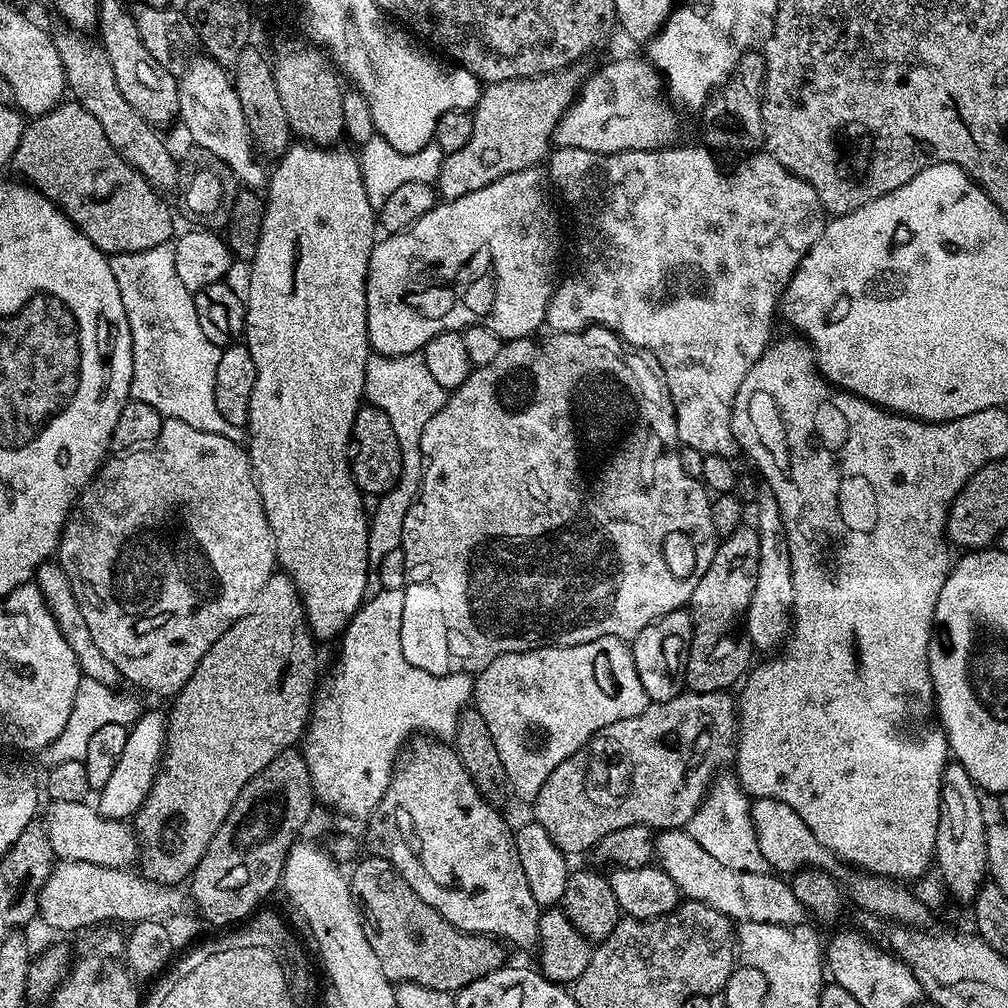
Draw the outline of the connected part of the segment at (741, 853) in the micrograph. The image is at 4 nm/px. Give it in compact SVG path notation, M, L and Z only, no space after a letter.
M730 770L720 772L712 779L703 802L684 830L722 866L744 873L768 872L770 867L762 855L751 818L751 803L736 774Z

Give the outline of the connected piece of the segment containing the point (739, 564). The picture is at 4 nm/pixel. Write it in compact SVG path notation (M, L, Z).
M738 527L717 543L716 553L706 574L702 574L698 586L694 586L690 601L692 645L684 671L685 685L691 691L722 692L731 689L731 684L749 671L754 649L748 641L742 621L750 606L757 578L758 534L755 527Z

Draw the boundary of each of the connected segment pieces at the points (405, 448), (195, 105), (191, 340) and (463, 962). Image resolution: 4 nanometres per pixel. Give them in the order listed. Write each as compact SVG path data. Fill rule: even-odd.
M411 352L405 356L372 354L366 362L364 394L371 407L382 410L382 414L390 418L390 426L394 426L402 454L400 481L375 501L376 509L371 509L370 512L368 558L369 561L379 562L386 558L386 554L390 554L390 550L399 548L402 542L402 522L406 522L406 514L420 493L420 483L424 477L424 455L420 449L422 430L426 430L426 422L430 422L430 418L442 410L446 389L434 382L420 352Z
M196 54L189 59L183 72L179 73L178 83L178 120L184 123L190 138L188 140L222 158L222 162L230 166L237 181L245 189L263 189L266 184L266 168L264 172L260 165L261 157L254 151L252 132L246 126L246 114L242 114L242 102L238 102L236 86L232 83L229 69L207 54Z
M171 243L162 246L154 246L150 250L138 250L137 252L117 252L108 261L110 271L114 273L114 282L118 282L118 294L122 294L122 306L126 310L126 318L130 326L130 334L132 335L132 390L131 399L141 400L150 406L154 406L154 410L158 410L160 415L169 420L181 420L186 422L186 426L194 426L198 430L206 430L214 434L222 434L232 444L244 444L246 440L246 432L244 428L238 426L230 426L230 422L226 422L226 418L222 418L222 414L218 414L218 406L214 402L214 373L218 370L218 358L220 357L221 345L210 342L210 338L206 338L206 334L202 331L202 325L198 322L198 310L194 310L194 294L186 289L181 279L177 275L177 267L174 266L175 250Z
M368 854L368 857L350 872L350 887L352 899L358 905L360 925L366 934L366 942L370 942L370 950L374 950L374 958L378 958L378 966L382 966L382 974L386 974L388 980L396 984L417 984L430 990L455 994L470 982L505 967L505 945L497 937L475 936L472 932L463 932L446 922L446 918L438 914L438 910L426 906L426 902L422 902L422 898L418 898L418 894L410 890L402 874L398 874L398 870L394 870L394 866L381 856Z

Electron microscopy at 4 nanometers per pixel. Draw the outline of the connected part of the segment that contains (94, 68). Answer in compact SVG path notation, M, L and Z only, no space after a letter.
M60 26L54 32L58 58L62 58L64 67L64 83L73 101L79 102L94 118L98 118L98 123L102 125L102 130L106 130L106 138L110 138L110 146L118 150L118 154L130 166L151 182L152 187L161 194L168 194L171 188L175 189L178 184L178 160L172 157L170 149L164 145L164 140L159 136L157 129L151 124L147 124L122 98L122 90L118 90L118 82L114 82L114 66L110 58L100 47L91 35L80 30L73 30L68 26Z

